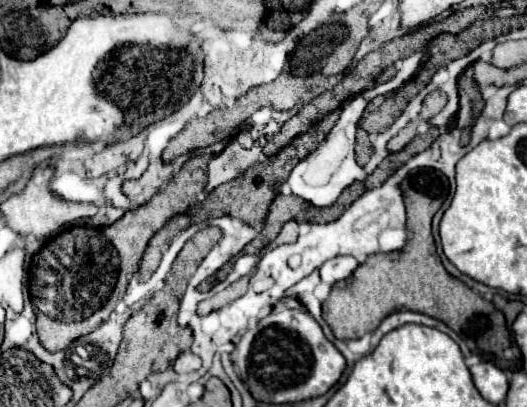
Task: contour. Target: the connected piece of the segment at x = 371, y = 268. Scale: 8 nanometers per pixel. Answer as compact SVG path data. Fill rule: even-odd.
M419 169L411 171L401 187L405 187L403 197L407 199L407 245L397 253L371 255L365 263L359 265L359 269L355 269L349 279L335 283L331 295L323 303L323 319L329 323L337 339L359 339L365 333L375 331L379 323L393 311L409 307L411 311L441 319L459 337L483 353L491 353L491 339L493 355L503 353L507 347L511 347L511 331L507 327L505 315L491 301L485 301L479 293L463 285L463 281L451 277L443 267L441 257L437 255L431 233L433 217L429 215L435 215L437 209L433 207L441 207L449 195L447 177L435 169Z

